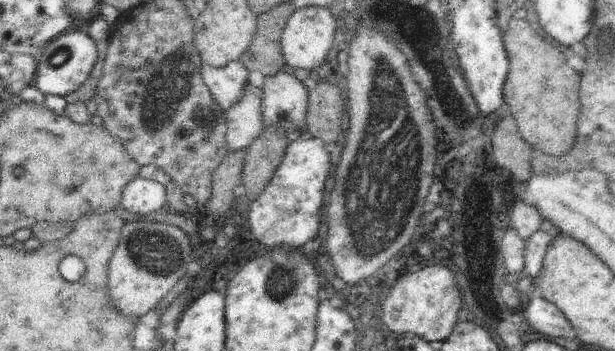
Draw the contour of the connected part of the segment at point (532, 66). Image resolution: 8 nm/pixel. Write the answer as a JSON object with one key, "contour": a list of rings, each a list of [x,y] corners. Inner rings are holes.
{"contour":[[[513,17],[502,33],[504,47],[510,62],[508,73],[503,85],[503,104],[516,120],[520,135],[534,148],[536,154],[546,154],[553,157],[562,157],[567,154],[576,143],[578,134],[578,120],[582,109],[580,103],[579,74],[567,64],[567,58],[557,52],[551,44],[543,44],[543,38],[535,34],[531,24],[525,19]]]}

